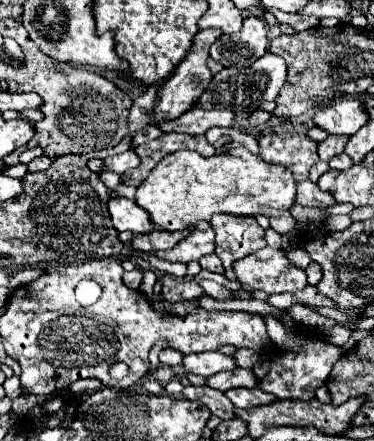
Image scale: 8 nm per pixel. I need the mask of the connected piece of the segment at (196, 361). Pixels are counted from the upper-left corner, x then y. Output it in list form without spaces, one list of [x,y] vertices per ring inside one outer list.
[[[206,351],[206,353],[194,353],[184,357],[184,367],[188,373],[212,377],[220,371],[232,371],[236,369],[236,359],[230,355],[224,355],[220,351]]]

